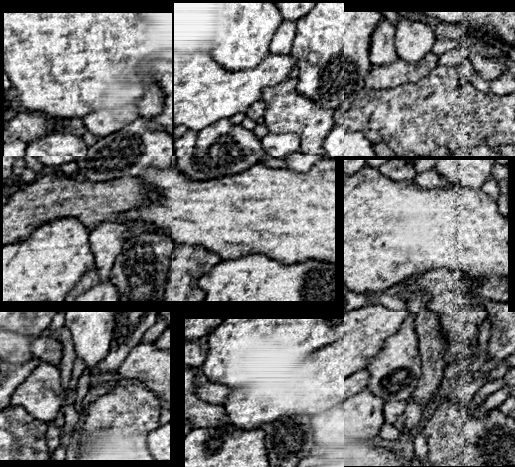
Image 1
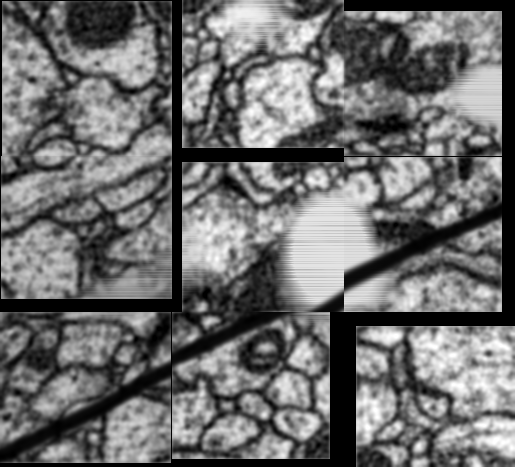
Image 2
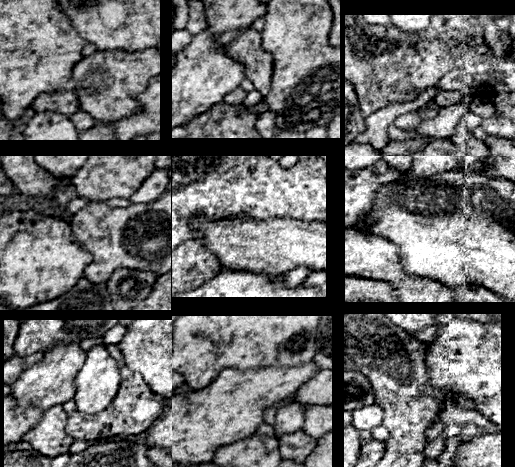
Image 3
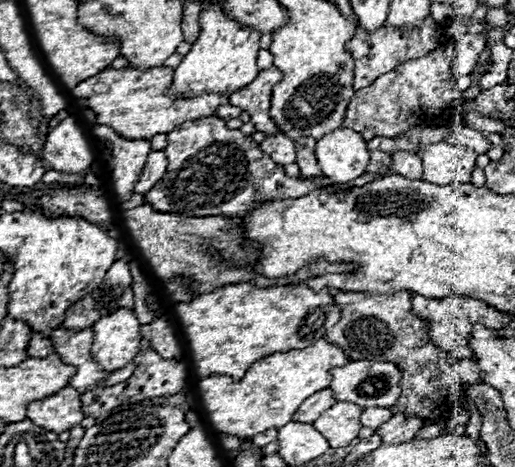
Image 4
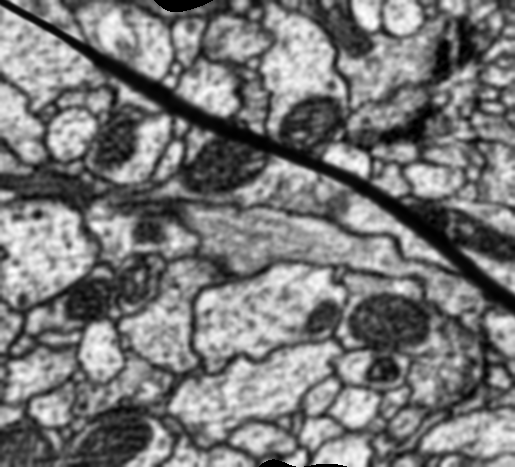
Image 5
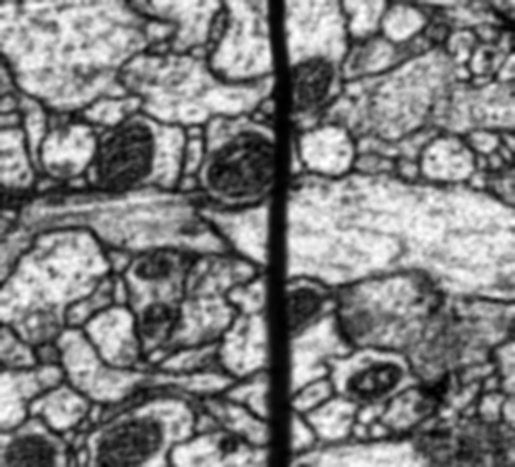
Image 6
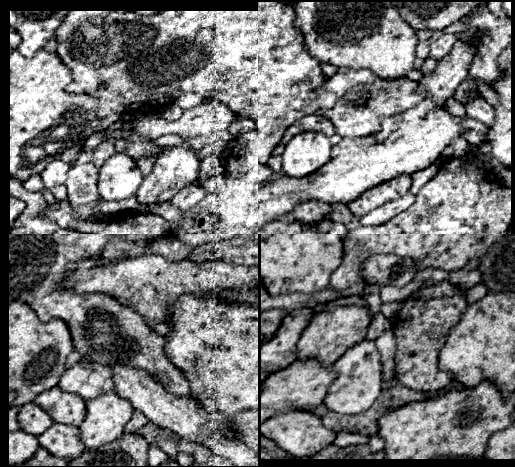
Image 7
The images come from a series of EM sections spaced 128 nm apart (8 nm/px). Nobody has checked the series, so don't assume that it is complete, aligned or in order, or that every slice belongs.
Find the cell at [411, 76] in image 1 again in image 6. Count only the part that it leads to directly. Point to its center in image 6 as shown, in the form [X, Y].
[373, 59]

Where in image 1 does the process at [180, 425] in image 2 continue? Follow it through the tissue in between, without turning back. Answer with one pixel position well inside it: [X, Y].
[321, 381]

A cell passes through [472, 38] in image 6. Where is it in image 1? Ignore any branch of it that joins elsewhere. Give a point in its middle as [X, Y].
[455, 58]

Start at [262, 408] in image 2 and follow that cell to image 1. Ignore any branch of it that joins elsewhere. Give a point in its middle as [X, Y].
[350, 386]

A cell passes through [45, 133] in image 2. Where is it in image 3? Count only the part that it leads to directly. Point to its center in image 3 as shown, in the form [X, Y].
[67, 103]

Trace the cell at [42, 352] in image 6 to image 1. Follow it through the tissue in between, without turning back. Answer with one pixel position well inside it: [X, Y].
[48, 350]

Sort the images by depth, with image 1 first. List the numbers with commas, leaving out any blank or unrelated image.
1, 6, 4, 5, 3, 7, 2

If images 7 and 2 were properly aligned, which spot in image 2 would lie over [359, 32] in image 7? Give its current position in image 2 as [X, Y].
[111, 37]

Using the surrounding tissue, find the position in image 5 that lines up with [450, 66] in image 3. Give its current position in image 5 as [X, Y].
[439, 68]

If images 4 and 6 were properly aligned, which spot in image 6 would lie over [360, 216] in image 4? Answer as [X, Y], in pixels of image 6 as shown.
[348, 213]

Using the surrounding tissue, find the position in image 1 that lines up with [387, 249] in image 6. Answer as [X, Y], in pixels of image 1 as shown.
[399, 252]

